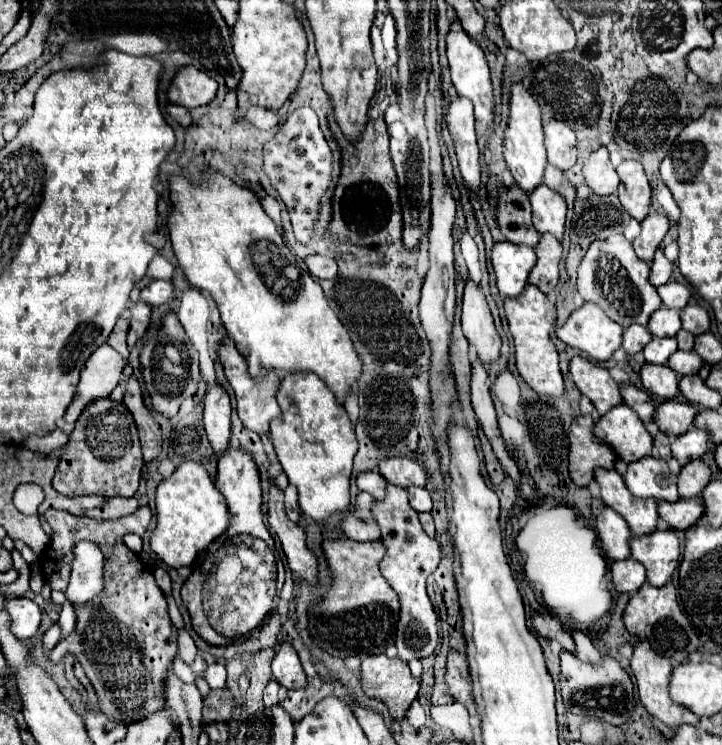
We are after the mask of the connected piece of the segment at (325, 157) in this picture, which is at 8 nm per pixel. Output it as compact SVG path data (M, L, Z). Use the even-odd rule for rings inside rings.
M298 108L294 114L288 116L278 134L270 142L266 142L264 170L288 208L296 238L306 244L312 238L318 216L318 202L326 190L326 184L330 182L332 172L332 152L322 136L318 116L312 108Z

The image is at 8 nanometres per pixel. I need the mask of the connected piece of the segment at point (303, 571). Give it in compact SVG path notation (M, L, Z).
M270 476L270 490L268 490L268 524L276 532L282 542L282 550L288 558L288 566L300 578L310 584L316 584L318 564L316 556L306 548L306 534L304 530L294 524L284 512L284 494L276 486L276 480Z

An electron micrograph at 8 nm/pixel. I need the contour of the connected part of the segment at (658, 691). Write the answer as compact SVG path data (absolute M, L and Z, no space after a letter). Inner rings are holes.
M640 640L634 646L634 654L632 654L632 672L638 684L638 692L640 692L640 702L644 704L644 708L656 716L658 720L662 720L666 726L676 728L678 724L694 724L698 726L698 718L684 706L672 702L670 694L668 694L668 682L670 682L670 672L672 672L672 662L664 656L658 656L652 648L648 640Z

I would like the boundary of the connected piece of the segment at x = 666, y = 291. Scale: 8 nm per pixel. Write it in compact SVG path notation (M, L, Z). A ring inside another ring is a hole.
M668 282L664 286L658 288L658 296L662 298L664 306L668 308L676 308L676 310L682 310L688 300L690 300L690 288L686 284L680 284L680 282Z

